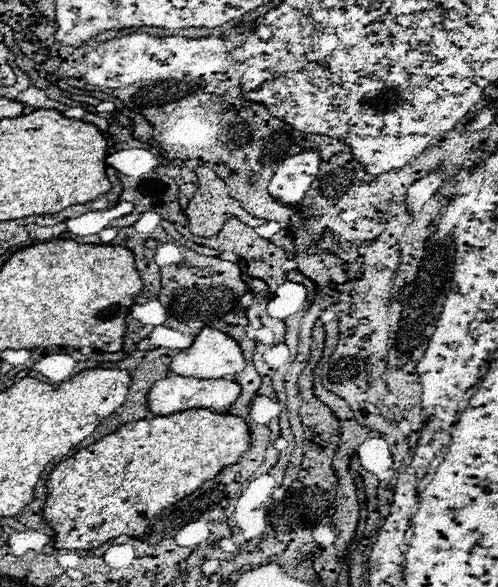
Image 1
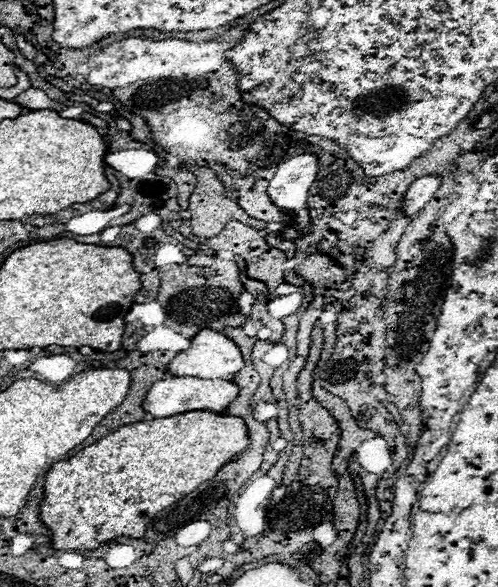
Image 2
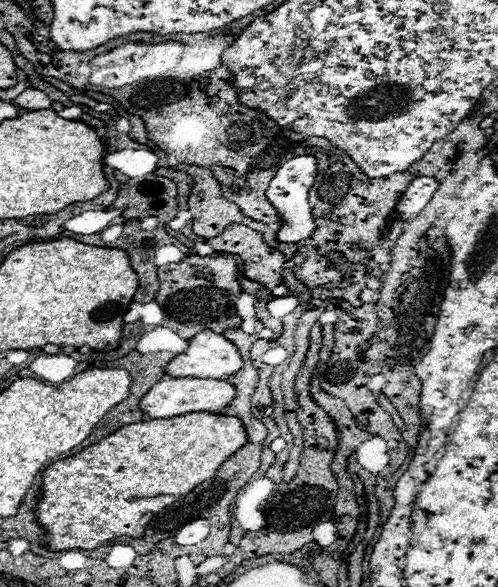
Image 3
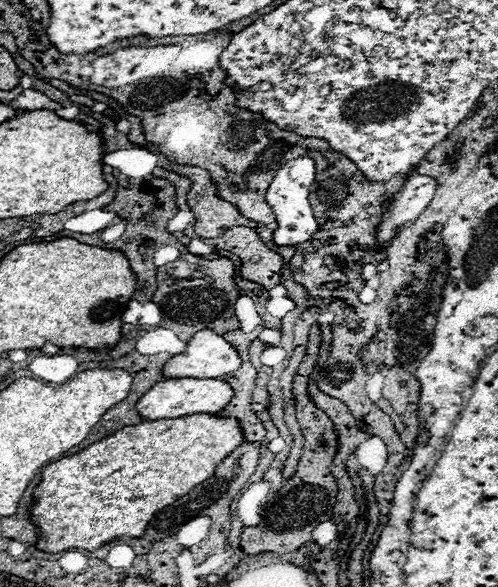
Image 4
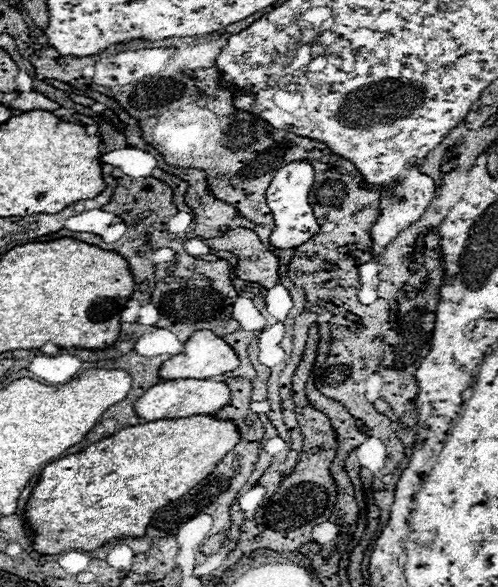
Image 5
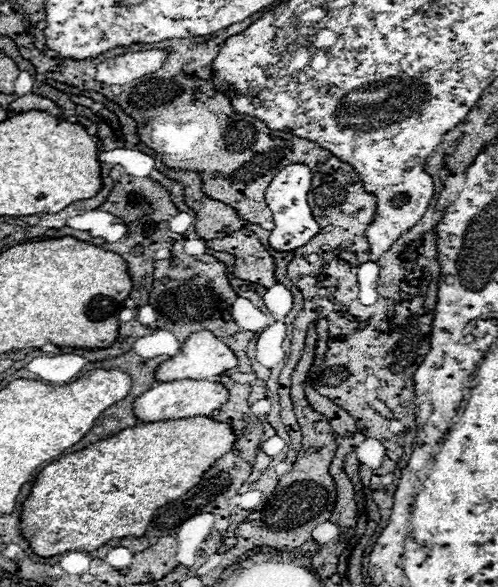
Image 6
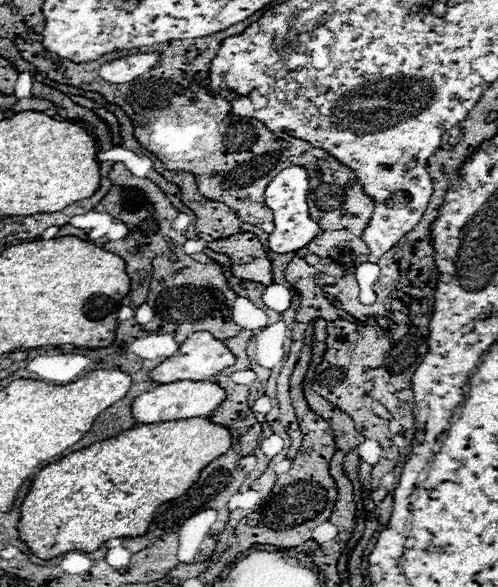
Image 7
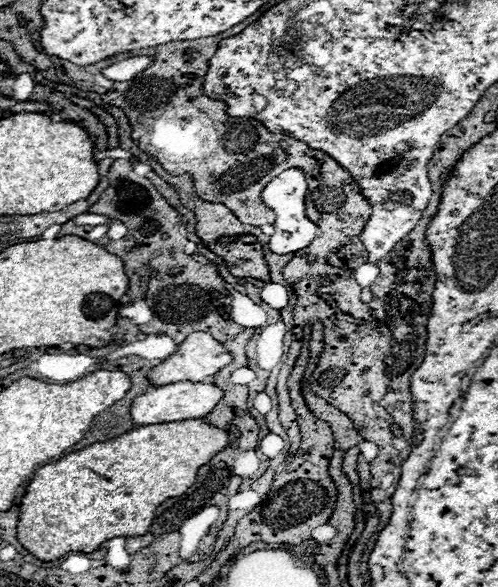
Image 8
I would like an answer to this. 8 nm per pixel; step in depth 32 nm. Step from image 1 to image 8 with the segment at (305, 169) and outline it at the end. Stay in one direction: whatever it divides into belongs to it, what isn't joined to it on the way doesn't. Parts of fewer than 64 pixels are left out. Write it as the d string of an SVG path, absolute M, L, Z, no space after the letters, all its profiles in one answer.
M288 168L282 174L278 174L276 178L272 178L268 182L268 186L262 192L262 202L274 210L276 220L274 220L274 234L270 236L268 248L274 254L290 254L296 250L306 248L318 234L320 228L306 216L306 192L308 192L308 182L306 182L306 174L300 168Z

